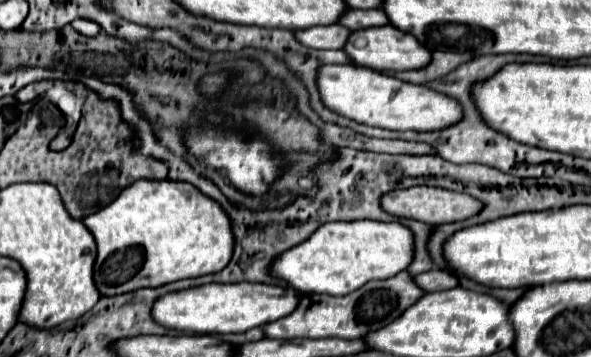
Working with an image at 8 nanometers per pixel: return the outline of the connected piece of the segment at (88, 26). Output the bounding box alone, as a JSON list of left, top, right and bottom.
[72,18,98,38]

